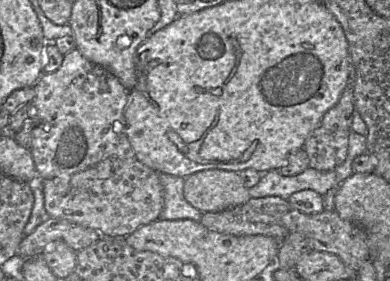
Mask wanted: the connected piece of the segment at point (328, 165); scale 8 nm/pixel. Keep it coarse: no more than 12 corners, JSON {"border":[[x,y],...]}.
{"border":[[318,127],[303,150],[309,168],[330,172],[346,158],[350,131]]}

